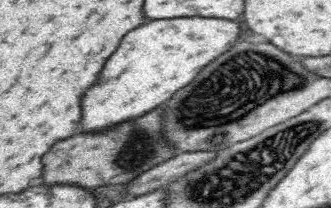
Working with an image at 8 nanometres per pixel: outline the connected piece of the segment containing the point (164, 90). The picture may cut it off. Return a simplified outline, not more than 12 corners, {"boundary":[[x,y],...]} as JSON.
{"boundary":[[152,20],[82,94],[80,132],[154,110],[224,54],[238,24]]}

